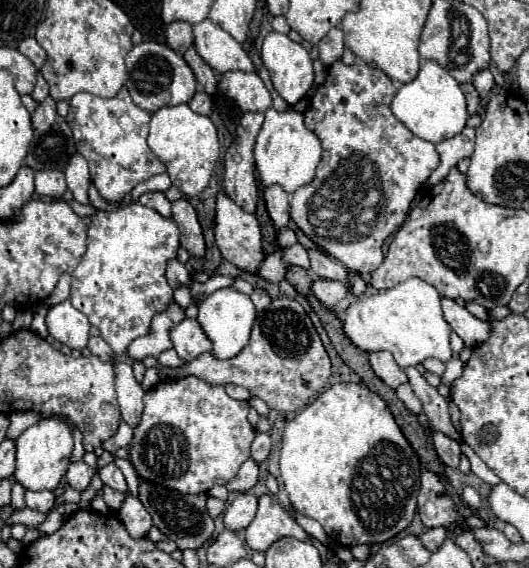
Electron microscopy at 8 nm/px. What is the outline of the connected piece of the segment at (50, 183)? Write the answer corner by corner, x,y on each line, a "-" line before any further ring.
53,169
37,171
35,173
35,191
39,195
49,195
49,197
59,199
67,191
63,171
53,171

